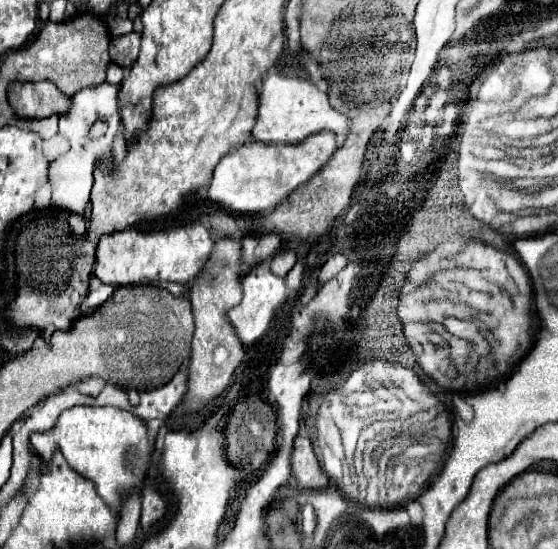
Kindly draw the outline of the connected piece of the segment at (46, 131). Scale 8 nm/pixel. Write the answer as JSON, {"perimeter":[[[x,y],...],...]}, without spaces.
{"perimeter":[[[50,116],[50,118],[42,118],[42,120],[18,120],[18,124],[20,124],[20,128],[36,132],[42,138],[50,138],[56,134],[58,116]]]}

